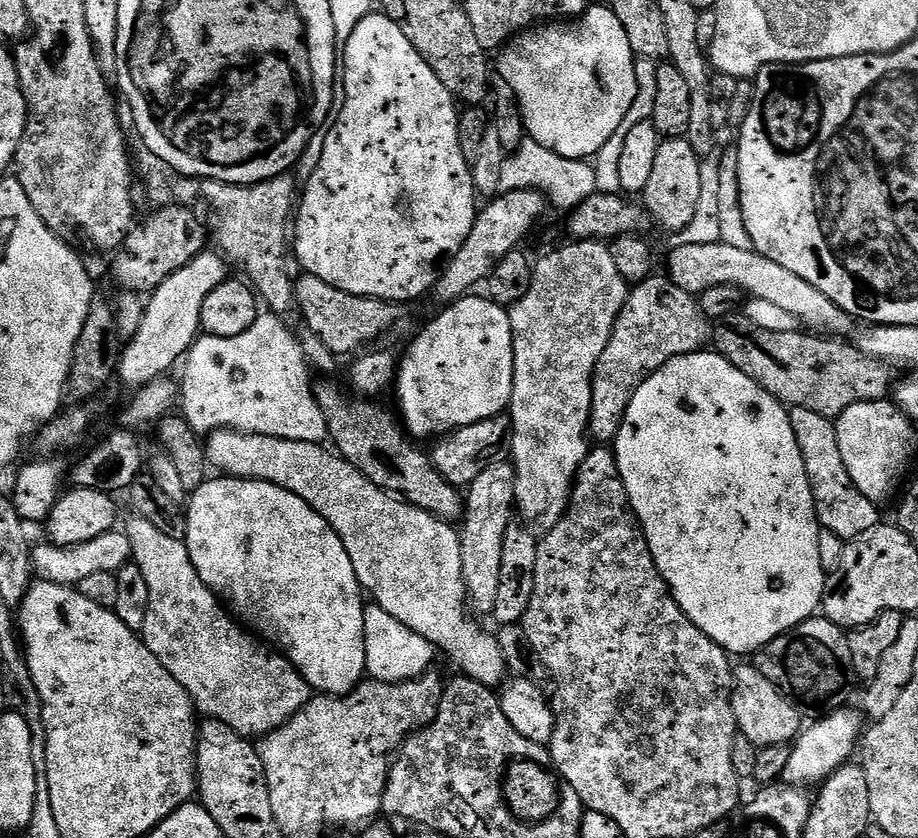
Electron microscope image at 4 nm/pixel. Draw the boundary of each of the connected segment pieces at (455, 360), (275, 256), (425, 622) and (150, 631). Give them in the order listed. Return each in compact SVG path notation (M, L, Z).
M469 294L447 305L416 337L401 355L394 377L394 393L400 403L399 419L409 436L431 441L474 422L509 411L514 386L514 346L509 309L498 306L487 295Z
M291 175L275 176L261 184L223 184L217 180L200 180L200 196L212 207L210 220L210 240L215 251L224 257L229 265L241 268L248 277L247 283L254 289L269 313L281 318L287 317L288 311L296 308L296 289L293 277L288 277L290 256L290 221L294 216L294 201L298 196L298 184L291 180Z
M218 428L207 437L206 451L209 465L213 469L225 468L229 477L265 480L274 486L282 486L282 490L290 490L290 494L298 494L298 498L309 504L336 531L338 538L342 538L342 546L346 546L346 554L350 554L350 563L354 566L360 587L371 599L372 596L376 599L373 600L375 607L386 610L386 614L402 622L402 626L410 626L414 634L422 634L433 649L441 648L460 667L459 671L471 680L490 689L505 683L509 670L502 658L499 639L493 633L491 636L483 632L471 620L468 591L462 574L460 533L449 521L440 520L434 514L374 486L374 482L370 482L339 454L329 451L324 444L237 432L235 428Z
M130 516L126 531L132 547L132 560L142 570L146 586L150 589L150 606L146 610L146 622L142 629L142 639L150 654L154 654L154 658L158 658L158 662L162 662L162 666L166 666L166 670L178 678L201 717L222 722L239 736L269 736L290 722L290 718L294 718L294 714L298 714L298 710L302 710L302 706L306 706L314 695L306 678L302 678L287 656L257 638L251 631L245 630L233 619L229 609L222 606L220 597L208 589L202 578L198 578L198 570L194 570L194 562L190 562L185 541L175 541L142 516Z

